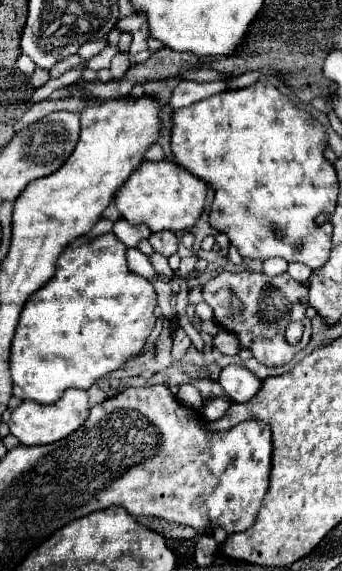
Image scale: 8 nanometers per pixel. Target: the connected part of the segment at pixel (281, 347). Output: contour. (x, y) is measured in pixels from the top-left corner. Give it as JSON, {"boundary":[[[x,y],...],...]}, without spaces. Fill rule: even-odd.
{"boundary":[[[245,270],[239,274],[231,272],[221,272],[217,278],[209,280],[203,288],[203,300],[215,310],[215,320],[235,332],[241,340],[241,348],[249,348],[253,356],[265,364],[265,366],[285,366],[297,352],[301,352],[311,338],[311,320],[305,316],[307,308],[307,286],[293,280],[287,272],[281,276],[267,276],[259,272]],[[231,294],[241,298],[243,308],[233,310],[231,308]],[[289,322],[301,322],[305,326],[303,338],[297,346],[287,344],[285,340],[285,328]]]}

